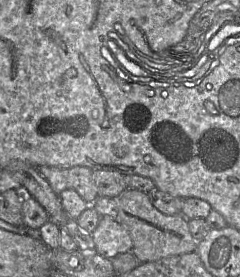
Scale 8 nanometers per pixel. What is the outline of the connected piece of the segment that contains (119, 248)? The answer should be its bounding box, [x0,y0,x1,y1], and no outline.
[92,216,133,259]

